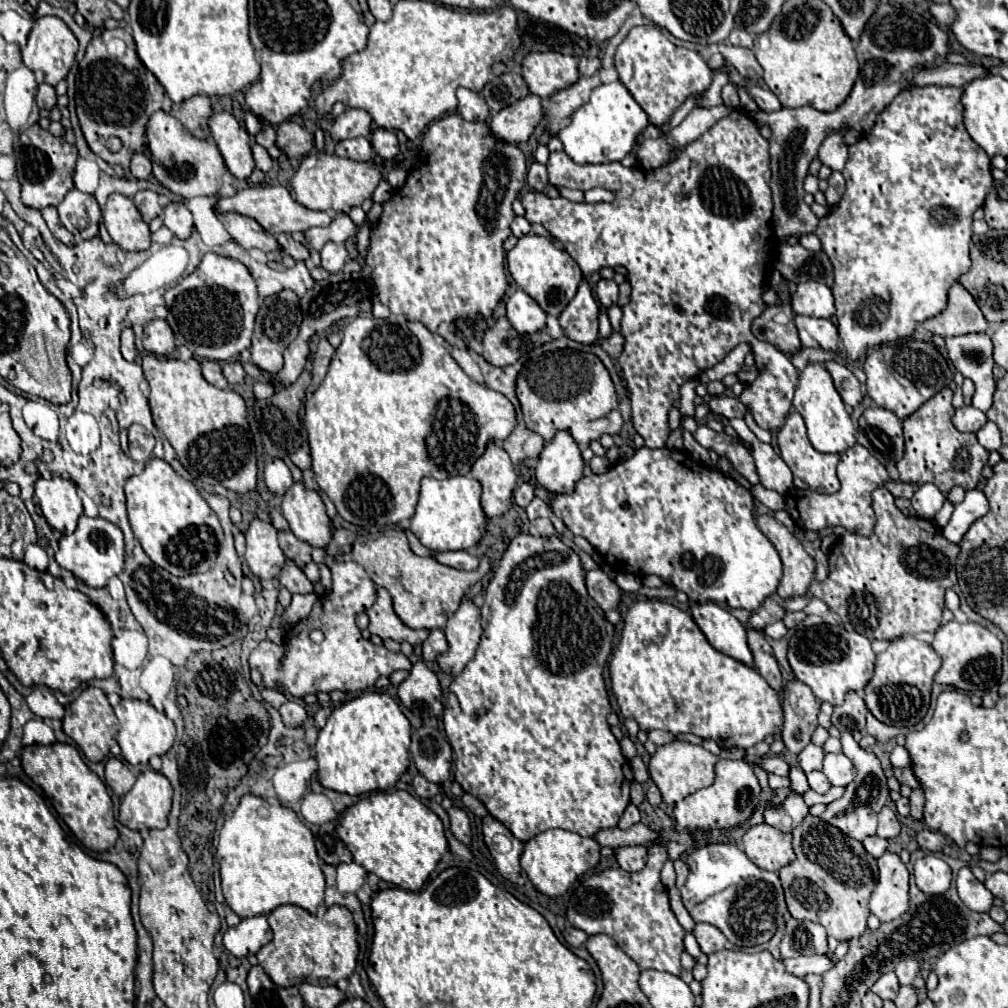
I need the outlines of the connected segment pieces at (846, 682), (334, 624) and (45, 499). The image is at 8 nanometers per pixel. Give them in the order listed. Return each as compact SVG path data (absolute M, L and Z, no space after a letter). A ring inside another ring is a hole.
M836 618L832 624L816 624L816 626L796 626L792 630L788 660L794 670L794 676L808 684L814 696L820 702L830 702L832 706L842 706L844 696L854 690L862 692L874 674L876 654L872 652L870 640L858 632L850 632Z
M334 562L332 564L332 594L322 596L308 618L300 620L286 632L284 644L272 644L262 640L250 654L250 668L258 668L264 676L264 686L274 688L280 684L286 692L296 698L304 694L320 692L358 692L372 688L380 676L390 676L396 670L410 670L412 664L402 652L390 652L384 646L374 646L364 640L356 626L356 616L374 604L376 584L370 580L366 570L356 562ZM318 628L324 634L322 642L310 642L310 630Z
M52 476L50 480L38 478L34 498L42 510L42 516L54 530L60 534L74 532L76 522L84 510L78 488L72 480L64 480L60 476Z

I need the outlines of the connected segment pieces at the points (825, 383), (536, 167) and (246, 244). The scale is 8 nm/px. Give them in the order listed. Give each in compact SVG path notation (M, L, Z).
M808 364L800 372L800 382L796 386L796 396L794 396L794 410L804 418L808 428L808 438L818 452L842 454L844 450L856 444L856 430L852 426L850 414L840 394L836 392L828 370L822 364Z
M532 162L528 168L528 186L532 190L544 190L548 186L548 174L546 174L546 166Z
M224 214L218 218L224 222L224 226L228 228L228 232L232 234L232 238L246 250L252 248L260 248L264 252L274 252L280 248L280 244L276 242L276 238L272 234L268 234L256 220L242 216L242 214Z

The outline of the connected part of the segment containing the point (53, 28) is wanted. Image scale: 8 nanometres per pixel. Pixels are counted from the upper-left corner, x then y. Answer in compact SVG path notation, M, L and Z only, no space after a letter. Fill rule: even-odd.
M42 16L34 20L34 28L28 36L28 44L22 50L22 62L36 74L38 84L44 82L44 84L56 86L60 80L66 78L70 66L74 64L78 48L78 40L64 24L64 20L60 20L58 16Z

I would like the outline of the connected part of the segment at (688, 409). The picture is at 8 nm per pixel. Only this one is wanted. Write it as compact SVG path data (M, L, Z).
M700 378L696 380L688 380L684 382L684 386L680 388L680 410L682 414L694 414L694 398L696 398L696 386L700 384Z

